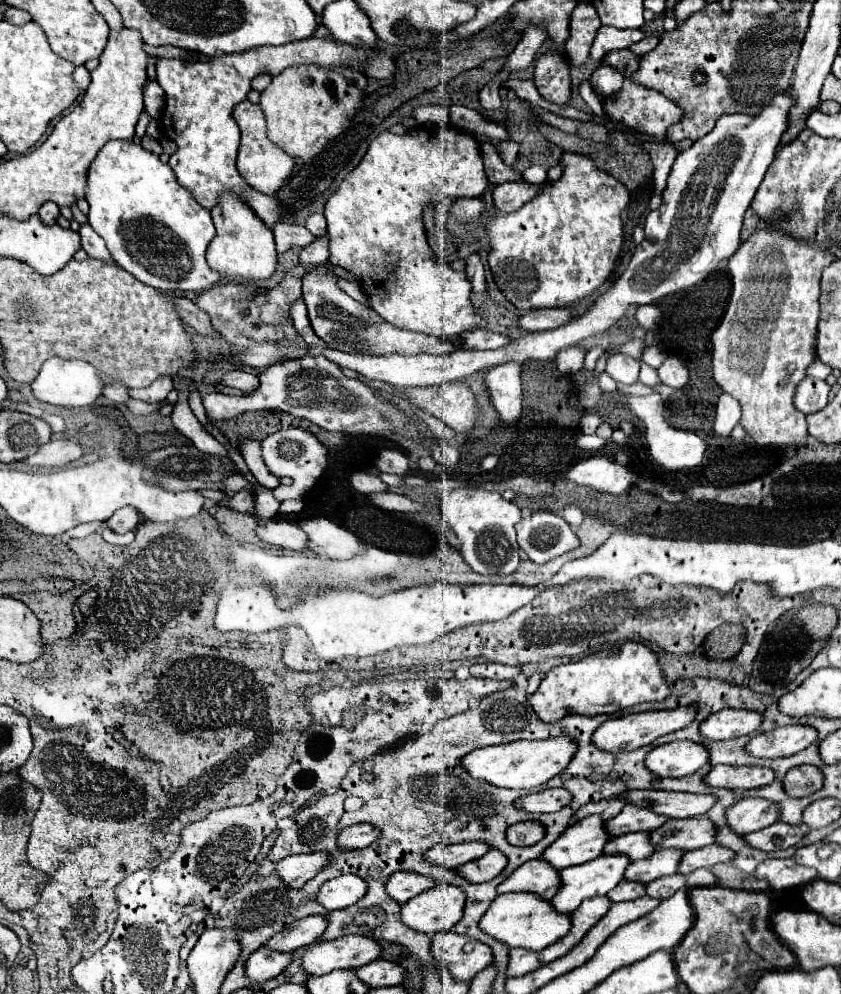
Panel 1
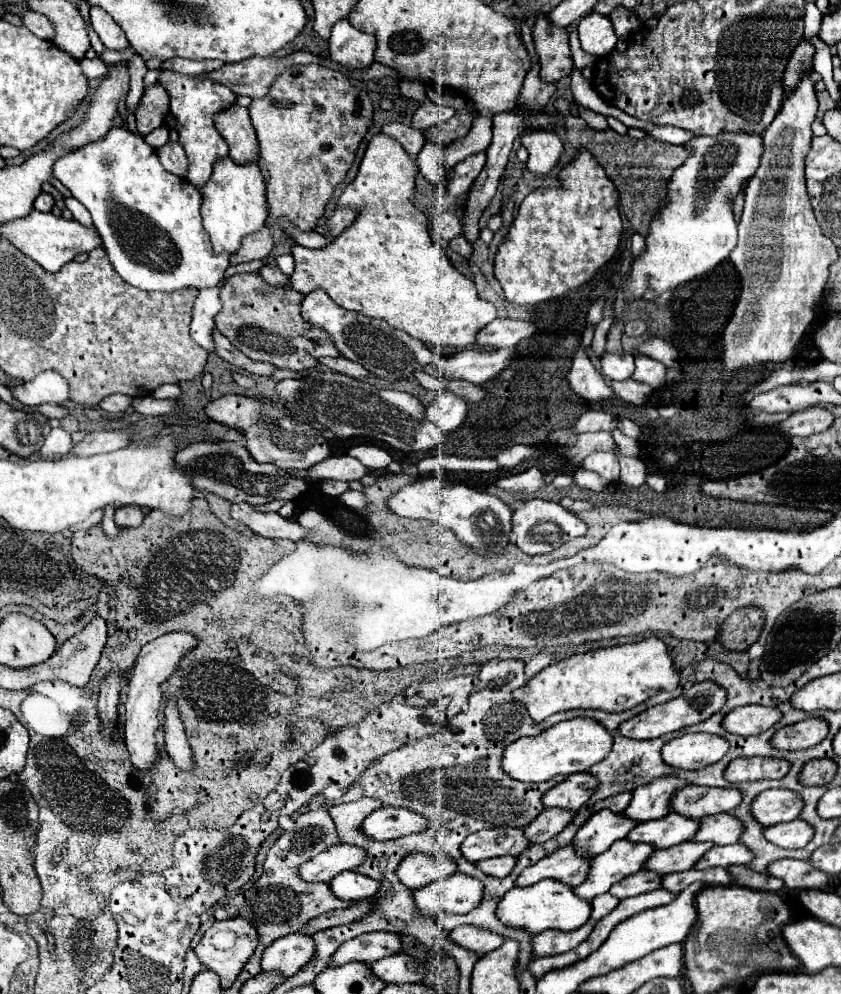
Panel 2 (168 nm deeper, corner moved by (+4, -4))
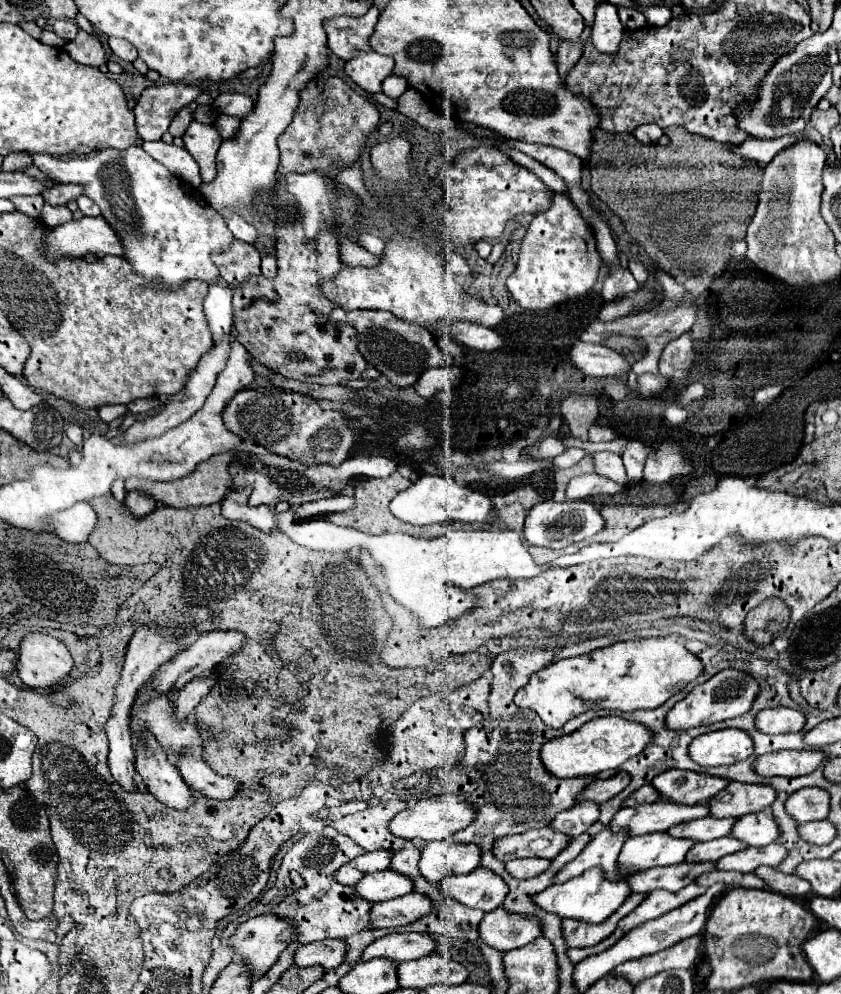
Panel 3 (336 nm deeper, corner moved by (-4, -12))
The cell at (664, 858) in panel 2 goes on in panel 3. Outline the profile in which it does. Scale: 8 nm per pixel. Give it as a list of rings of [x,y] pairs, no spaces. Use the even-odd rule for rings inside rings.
[[[734,836],[716,838],[710,842],[698,842],[688,854],[688,862],[708,862],[708,860],[720,860],[722,856],[728,856],[732,852],[744,850],[748,844],[740,844],[740,840],[734,840]]]

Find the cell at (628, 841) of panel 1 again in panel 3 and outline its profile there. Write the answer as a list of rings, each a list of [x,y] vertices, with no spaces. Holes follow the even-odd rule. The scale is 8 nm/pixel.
[[[706,816],[706,818],[698,818],[698,820],[678,824],[678,826],[670,828],[668,834],[678,836],[678,838],[692,838],[696,842],[706,842],[706,840],[716,840],[716,838],[728,836],[734,822],[736,820],[732,820],[732,818]]]

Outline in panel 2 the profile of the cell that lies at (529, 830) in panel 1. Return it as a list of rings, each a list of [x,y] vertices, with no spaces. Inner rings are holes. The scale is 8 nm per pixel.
[[[560,808],[542,810],[542,814],[538,814],[538,818],[534,818],[524,828],[524,836],[528,836],[528,840],[532,840],[532,844],[546,842],[552,836],[556,836],[558,832],[562,832],[564,826],[572,822],[572,816],[574,816],[574,812],[570,812],[570,810],[560,810]]]

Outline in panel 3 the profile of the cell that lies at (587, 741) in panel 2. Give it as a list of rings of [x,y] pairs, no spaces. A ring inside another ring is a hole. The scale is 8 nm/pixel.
[[[606,716],[606,718],[594,718],[586,722],[582,728],[578,728],[568,736],[546,742],[540,756],[546,770],[552,772],[556,778],[594,776],[602,770],[620,768],[622,762],[640,754],[650,742],[652,742],[652,732],[648,730],[648,726],[640,722],[624,720],[620,716]]]

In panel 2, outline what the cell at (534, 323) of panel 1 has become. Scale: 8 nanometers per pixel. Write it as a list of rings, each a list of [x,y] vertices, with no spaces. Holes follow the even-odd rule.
[[[496,318],[486,328],[478,332],[478,344],[480,346],[492,346],[492,348],[506,348],[516,346],[520,340],[526,340],[534,336],[538,330],[536,324],[524,322],[524,320],[512,320],[512,318]]]

